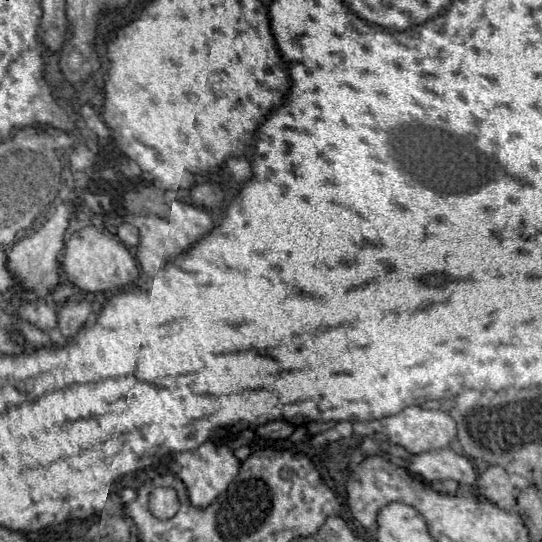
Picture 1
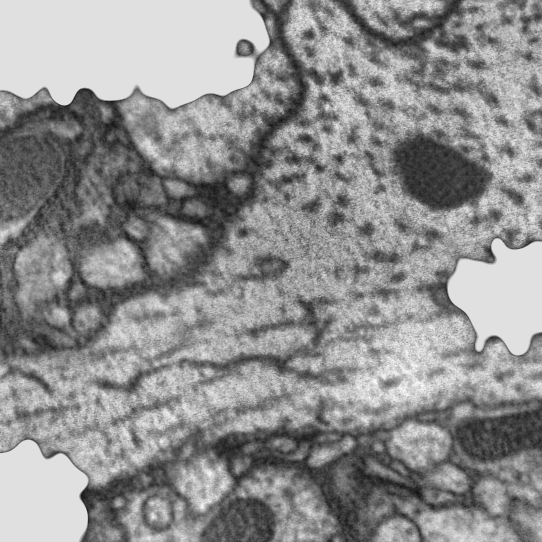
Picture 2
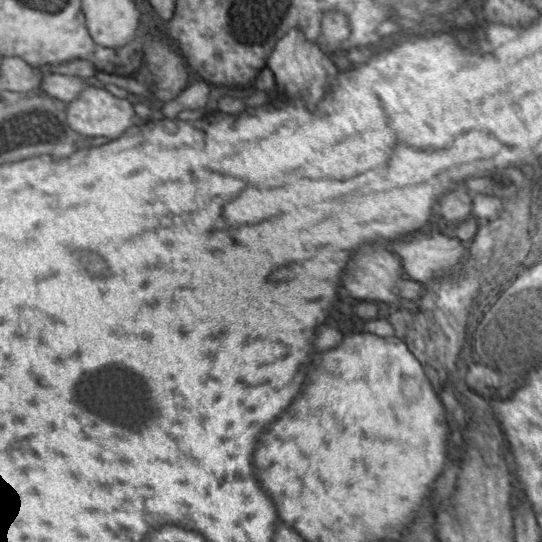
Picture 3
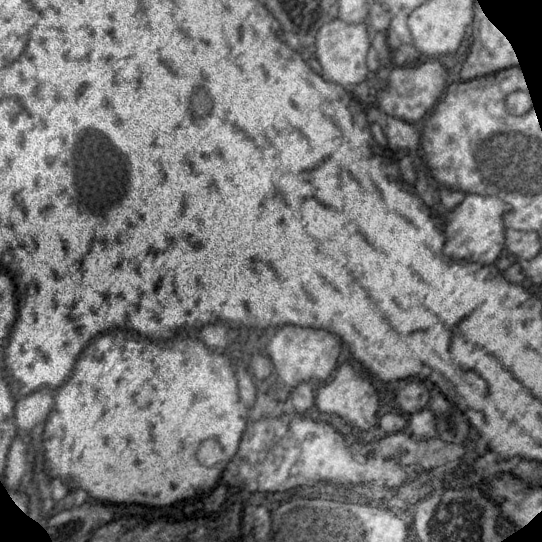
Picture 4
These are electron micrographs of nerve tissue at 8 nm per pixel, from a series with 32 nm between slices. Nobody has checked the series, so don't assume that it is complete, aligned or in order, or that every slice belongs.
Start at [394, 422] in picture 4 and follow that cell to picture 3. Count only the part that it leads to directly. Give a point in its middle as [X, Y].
[466, 230]

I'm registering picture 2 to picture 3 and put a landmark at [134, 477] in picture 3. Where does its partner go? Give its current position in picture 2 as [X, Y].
[431, 95]

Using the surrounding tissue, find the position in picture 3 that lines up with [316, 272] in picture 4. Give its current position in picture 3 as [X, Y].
[294, 233]

